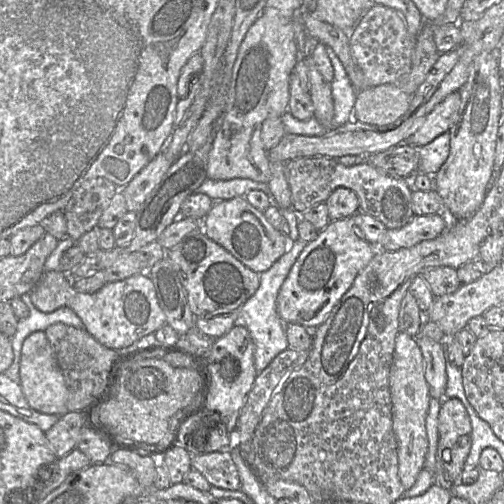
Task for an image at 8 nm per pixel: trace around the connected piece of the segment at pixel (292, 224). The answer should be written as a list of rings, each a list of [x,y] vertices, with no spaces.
[[[292,208],[281,209],[281,214],[283,220],[280,232],[287,238],[287,242],[290,243],[288,250],[268,270],[259,273],[260,284],[257,291],[238,310],[239,323],[247,328],[254,343],[254,366],[257,375],[278,354],[289,348],[285,324],[277,311],[277,298],[293,264],[307,244],[307,242],[299,239],[298,223],[301,220],[300,215]]]

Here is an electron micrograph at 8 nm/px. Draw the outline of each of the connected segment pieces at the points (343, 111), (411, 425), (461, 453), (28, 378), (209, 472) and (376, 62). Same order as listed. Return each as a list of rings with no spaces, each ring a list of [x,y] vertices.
[[[326,46],[326,52],[334,69],[334,78],[330,83],[334,103],[333,127],[339,127],[353,119],[357,91],[333,49]]]
[[[399,332],[389,374],[393,431],[397,440],[398,475],[405,490],[410,489],[424,469],[428,450],[426,417],[430,405],[430,388],[425,379],[425,361],[415,337]]]
[[[457,398],[442,400],[438,417],[438,452],[443,452],[443,468],[453,485],[462,484],[462,472],[471,449],[471,431],[471,421],[463,403]]]
[[[31,333],[23,342],[20,356],[20,386],[32,409],[44,414],[63,416],[68,413],[68,391],[53,349],[44,333]]]
[[[211,452],[192,456],[191,468],[201,473],[211,487],[240,490],[238,471],[229,452]]]
[[[374,4],[360,17],[349,36],[349,45],[351,56],[366,79],[366,87],[371,88],[395,84],[409,70],[416,37],[408,33],[403,18],[395,10]]]

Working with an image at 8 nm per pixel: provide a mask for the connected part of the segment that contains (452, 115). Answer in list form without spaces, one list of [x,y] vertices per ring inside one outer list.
[[[456,91],[434,107],[407,142],[415,147],[422,147],[432,142],[439,135],[449,132],[458,122],[460,116],[461,98]]]

